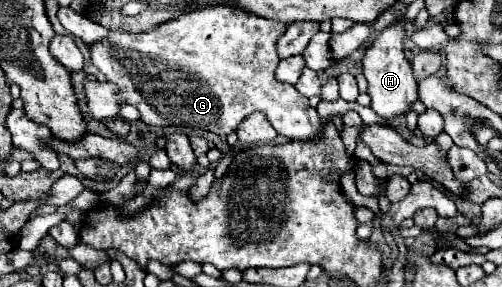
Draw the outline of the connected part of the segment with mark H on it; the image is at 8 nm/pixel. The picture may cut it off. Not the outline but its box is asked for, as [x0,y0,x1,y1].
[363,24,419,120]

